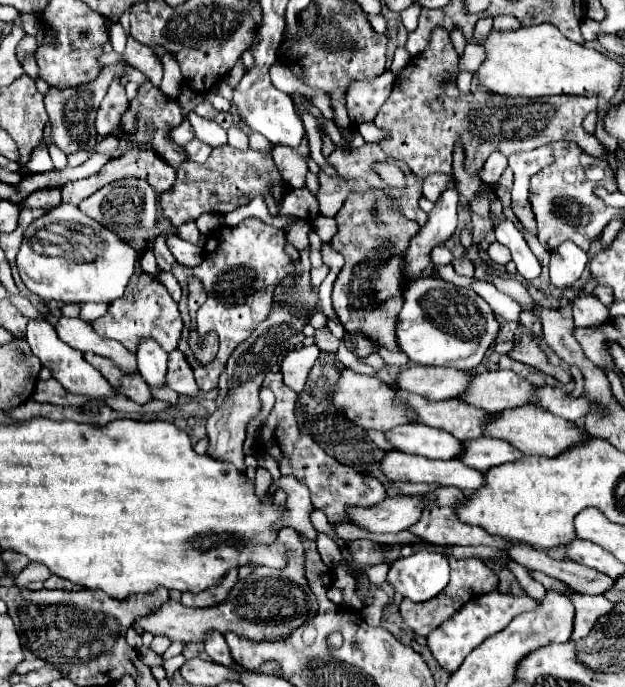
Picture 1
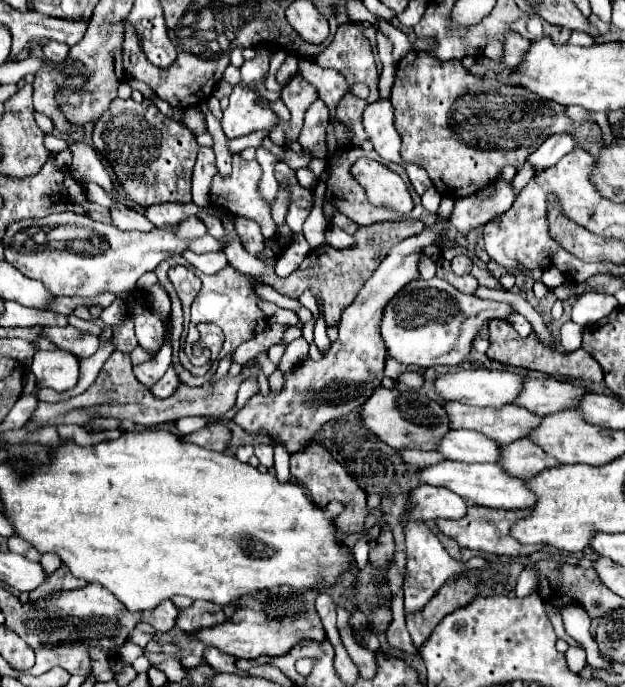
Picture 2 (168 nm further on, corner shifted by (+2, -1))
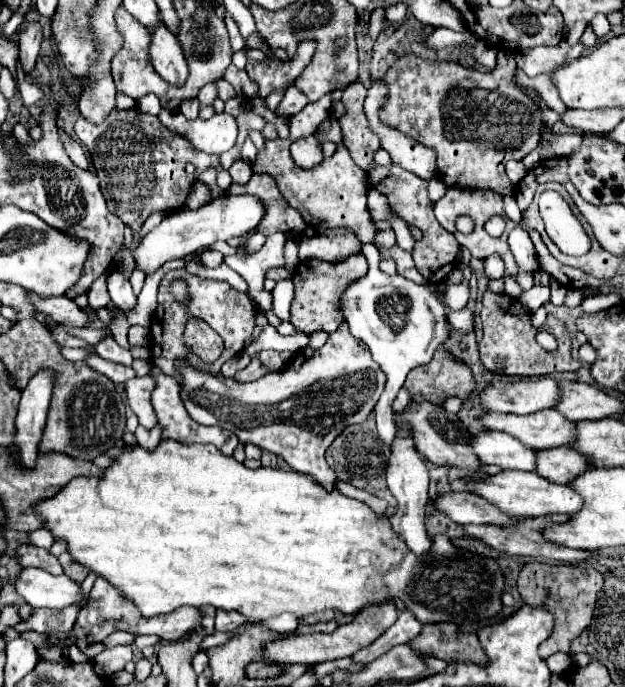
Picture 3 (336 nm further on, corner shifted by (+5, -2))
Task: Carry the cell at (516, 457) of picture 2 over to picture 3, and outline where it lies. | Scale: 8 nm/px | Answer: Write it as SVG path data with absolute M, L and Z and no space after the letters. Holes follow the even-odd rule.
M558 447L550 451L538 451L538 475L568 485L586 469L590 469L590 461L580 451L572 451L570 447Z

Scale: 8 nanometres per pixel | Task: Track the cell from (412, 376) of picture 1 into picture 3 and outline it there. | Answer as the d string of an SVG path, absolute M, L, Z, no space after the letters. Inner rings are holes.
M552 377L524 379L504 385L490 385L480 393L482 407L500 413L530 415L540 409L554 409L560 401L560 381Z

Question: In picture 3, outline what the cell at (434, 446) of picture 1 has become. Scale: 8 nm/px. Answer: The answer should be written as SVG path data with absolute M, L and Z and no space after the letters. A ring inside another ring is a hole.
M484 431L474 437L474 451L488 465L500 465L502 469L518 469L518 471L536 471L536 449L520 443L516 437L504 431Z

